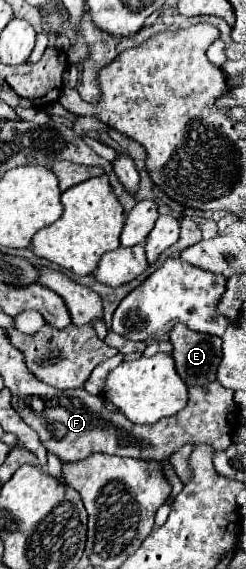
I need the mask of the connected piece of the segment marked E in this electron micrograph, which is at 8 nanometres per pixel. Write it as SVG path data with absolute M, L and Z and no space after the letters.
M180 322L172 328L170 342L174 344L172 358L176 370L188 386L216 380L216 368L222 360L222 338L188 330Z

